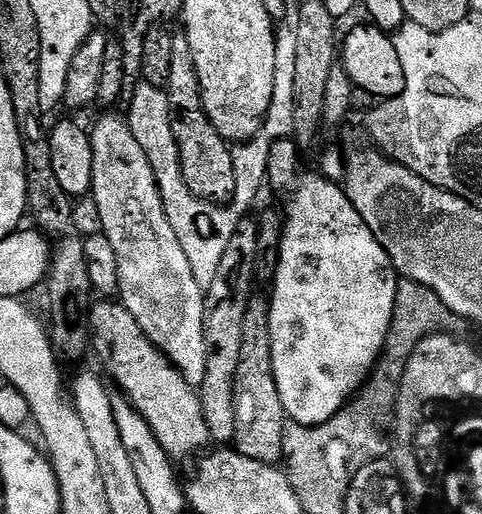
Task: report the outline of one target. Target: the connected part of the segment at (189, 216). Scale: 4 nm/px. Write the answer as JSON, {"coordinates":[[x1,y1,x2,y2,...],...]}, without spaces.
{"coordinates":[[289,24,282,30,280,27,276,31,276,35,275,92,271,96,271,108,257,135,236,147,237,187,228,204,208,202,195,196,191,192,191,188,187,188,181,171,179,148,175,136,171,132,169,101,164,89,142,81,131,95,133,135,135,140,139,140,139,148,143,148,143,152,147,152,147,160,151,160,151,168,155,172,155,180,163,200,163,208,167,212,167,220,171,220,171,228,175,228,175,236,179,236,179,245,183,247,183,253,187,255,187,264,191,264,191,273,195,275,195,284,199,284,202,292,208,292,211,288,215,275,219,273,223,252,227,252,227,244,231,244,231,236,235,236,235,228,239,228,241,219,250,213,249,205,256,200,261,185,263,187,266,185,271,148,279,139,289,138,293,133,296,25]]}

